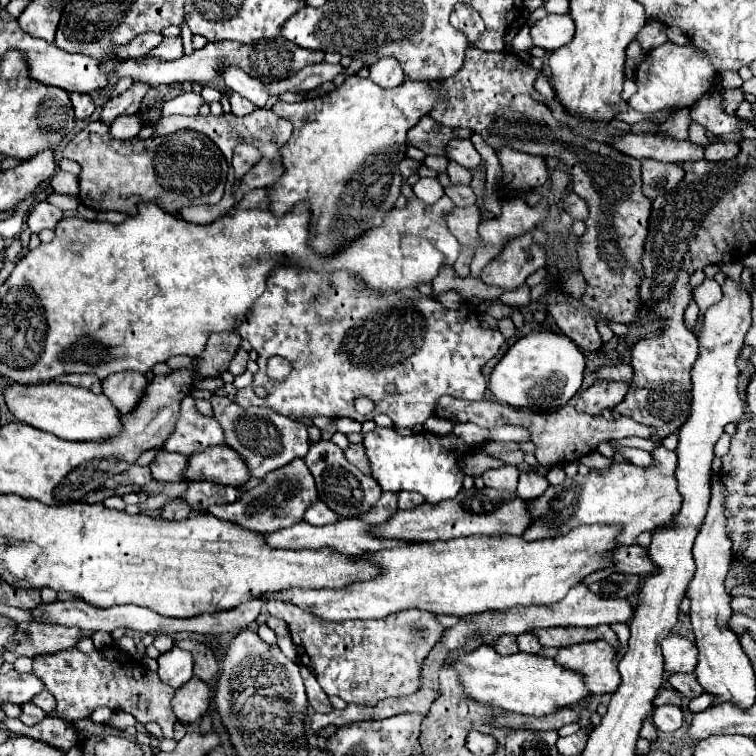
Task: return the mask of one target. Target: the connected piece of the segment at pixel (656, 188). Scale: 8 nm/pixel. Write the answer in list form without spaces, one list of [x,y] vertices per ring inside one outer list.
[[[645,159],[643,161],[643,193],[649,199],[655,199],[657,195],[663,195],[671,191],[673,187],[677,187],[683,175],[685,171],[681,169],[681,165]]]

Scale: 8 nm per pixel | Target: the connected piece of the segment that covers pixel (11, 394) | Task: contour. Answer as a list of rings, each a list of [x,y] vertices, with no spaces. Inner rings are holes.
[[[47,381],[47,383],[29,383],[29,385],[11,383],[3,389],[3,397],[5,397],[7,409],[19,421],[33,425],[35,429],[53,433],[67,441],[91,441],[91,439],[113,437],[121,433],[119,411],[103,393],[95,395],[83,387]]]

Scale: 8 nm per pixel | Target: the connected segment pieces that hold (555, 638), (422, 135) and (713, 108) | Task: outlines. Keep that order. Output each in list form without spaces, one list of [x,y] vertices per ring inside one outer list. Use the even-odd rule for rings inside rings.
[[[597,625],[597,627],[591,627],[591,629],[585,629],[585,627],[535,629],[533,635],[539,639],[539,643],[543,647],[555,647],[555,649],[575,645],[575,643],[583,643],[583,641],[597,641],[597,639],[605,639],[607,643],[611,643],[613,647],[619,649],[617,635],[611,631],[609,625]]]
[[[425,115],[409,133],[407,133],[407,143],[425,151],[427,155],[445,155],[445,145],[453,139],[453,137],[461,137],[461,139],[469,139],[473,135],[473,131],[463,129],[463,127],[455,127],[449,129],[437,121],[433,121],[429,115]]]
[[[718,92],[704,95],[693,107],[690,110],[691,119],[713,135],[727,135],[751,127],[749,123],[737,119],[735,115],[727,115],[721,109],[721,95]]]

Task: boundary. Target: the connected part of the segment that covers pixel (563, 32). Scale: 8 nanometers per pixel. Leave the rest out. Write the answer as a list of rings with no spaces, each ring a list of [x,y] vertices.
[[[549,13],[547,17],[543,17],[531,25],[533,45],[541,47],[545,51],[555,51],[555,49],[567,45],[573,39],[573,33],[575,33],[575,23],[569,15]]]

